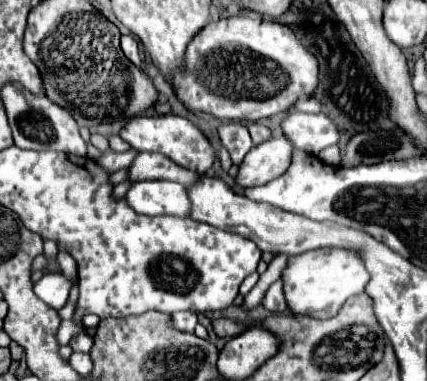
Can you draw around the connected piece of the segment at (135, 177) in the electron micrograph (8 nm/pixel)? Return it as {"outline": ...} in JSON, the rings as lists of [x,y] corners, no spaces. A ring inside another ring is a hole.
{"outline":[[[137,153],[133,163],[129,165],[129,181],[143,181],[143,179],[165,179],[165,181],[177,181],[185,187],[189,183],[195,183],[193,171],[185,171],[183,167],[171,163],[165,155],[155,155],[155,153]]]}

